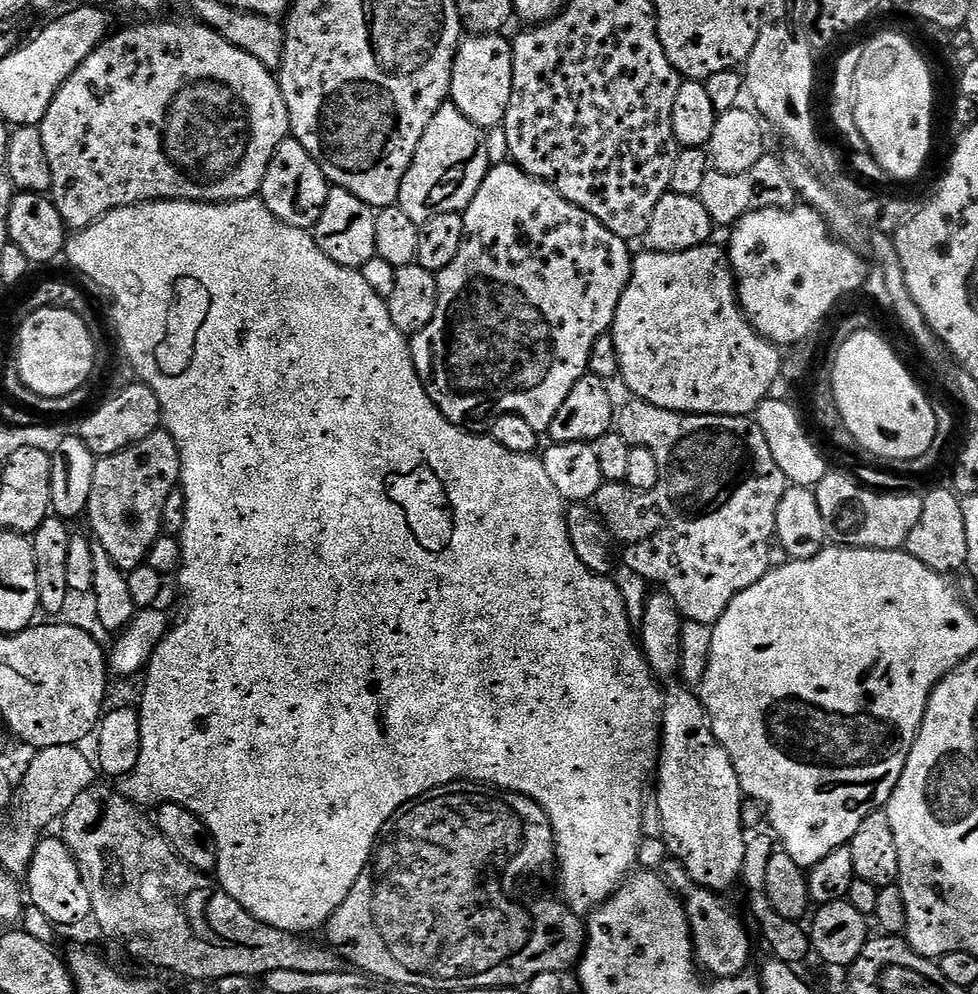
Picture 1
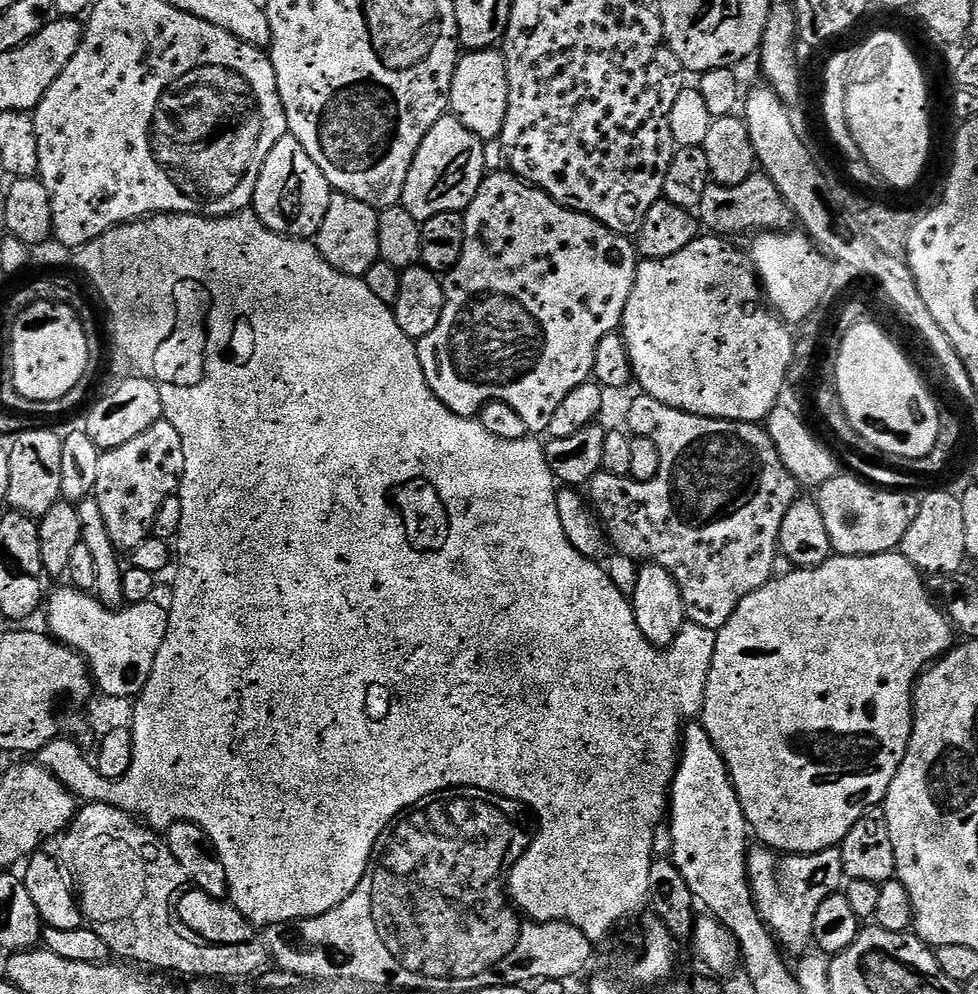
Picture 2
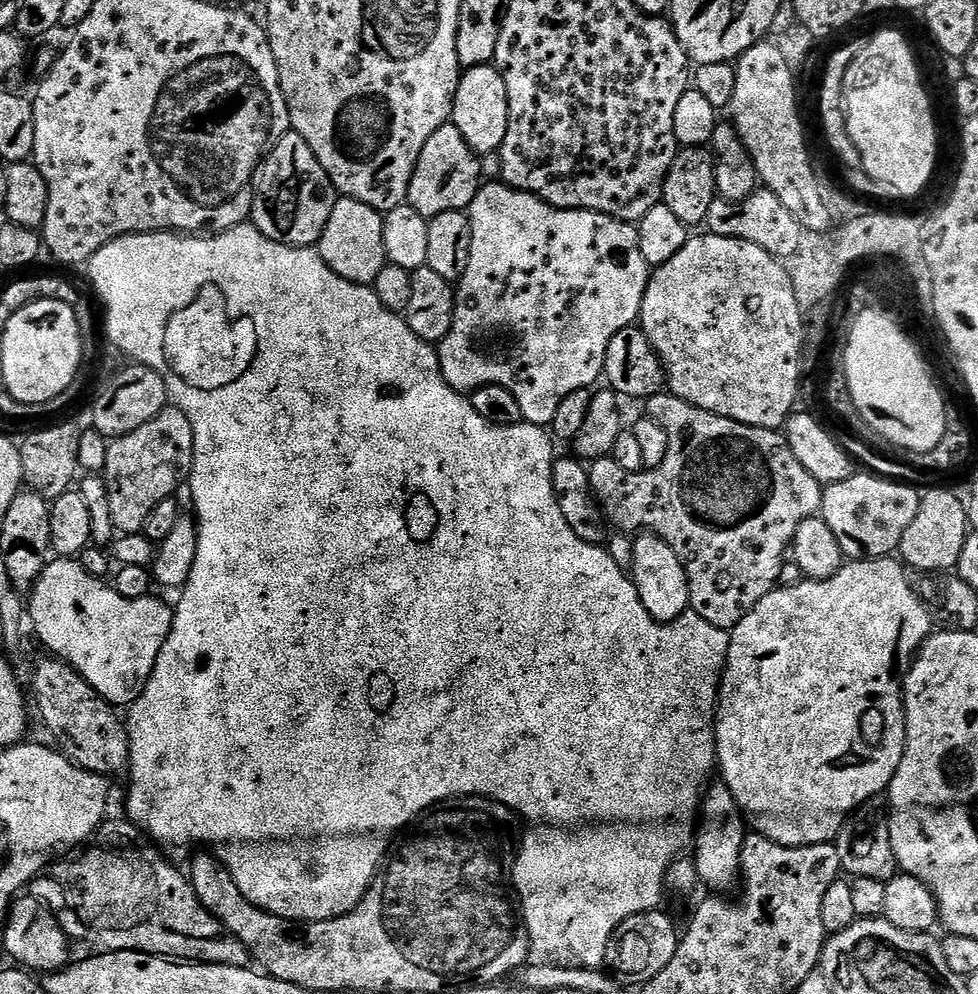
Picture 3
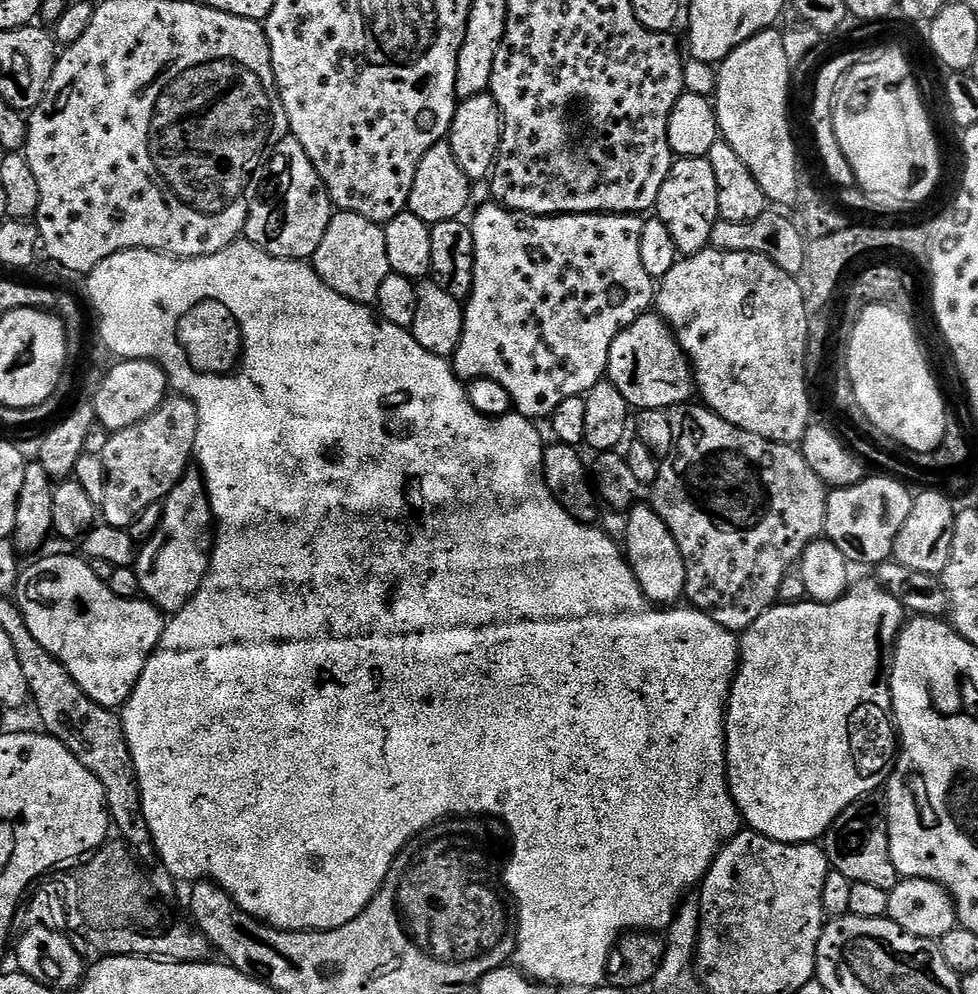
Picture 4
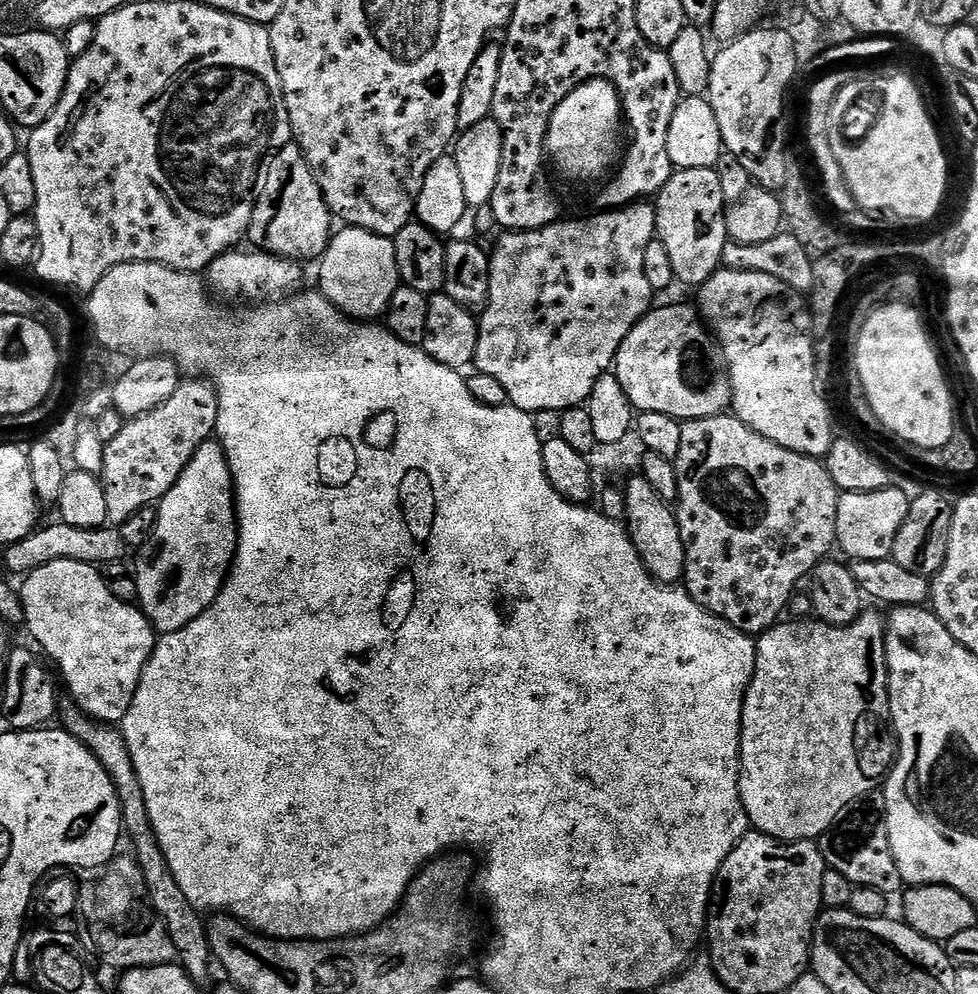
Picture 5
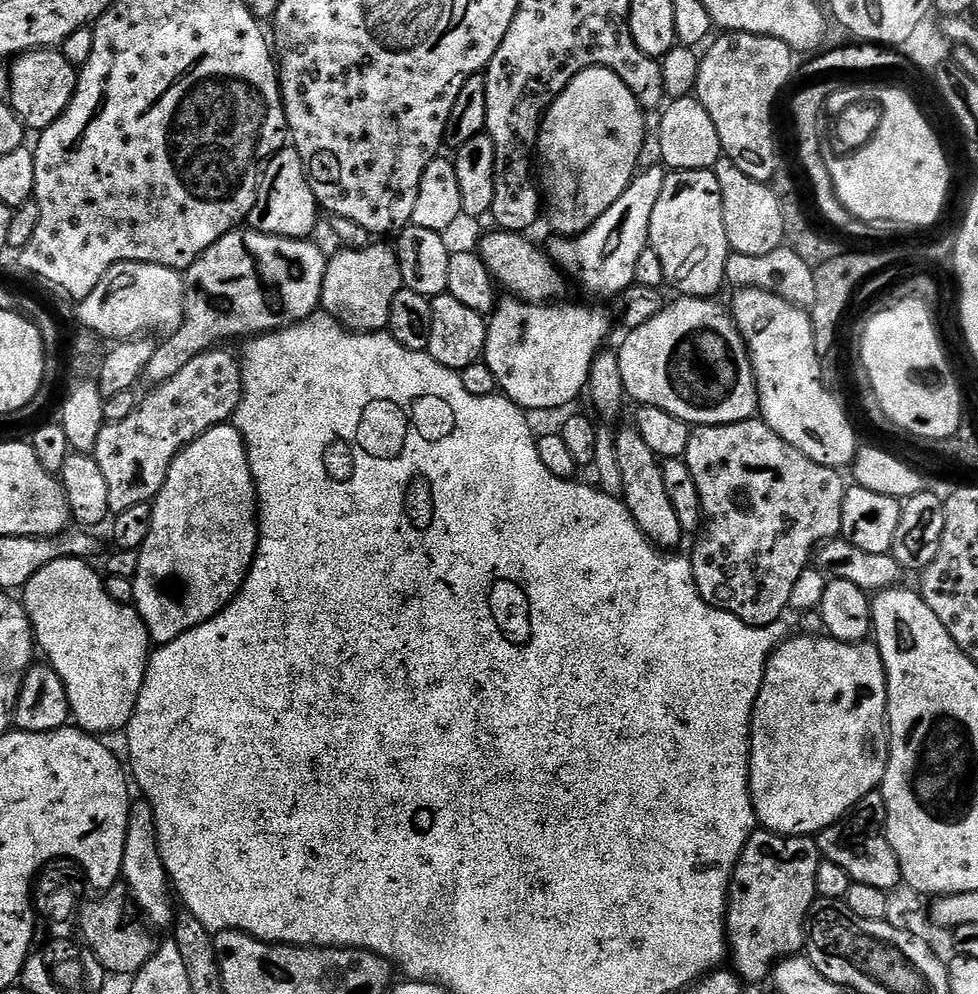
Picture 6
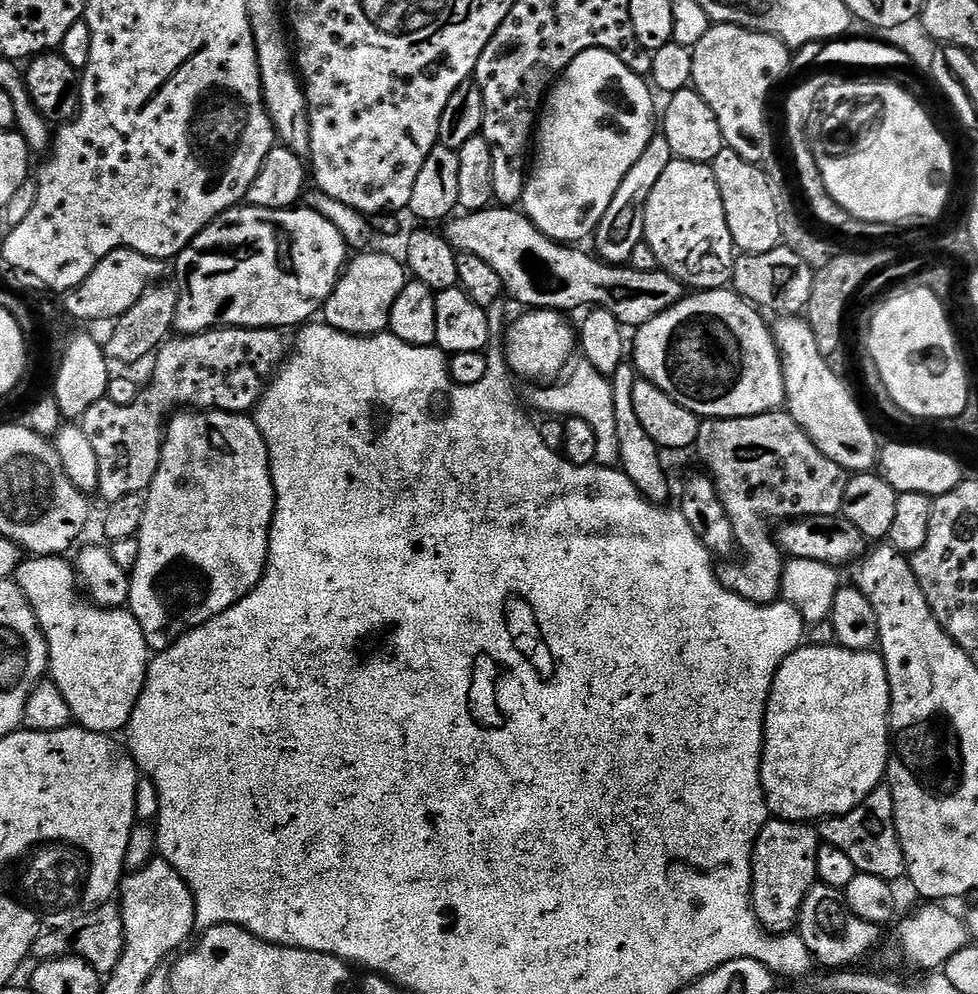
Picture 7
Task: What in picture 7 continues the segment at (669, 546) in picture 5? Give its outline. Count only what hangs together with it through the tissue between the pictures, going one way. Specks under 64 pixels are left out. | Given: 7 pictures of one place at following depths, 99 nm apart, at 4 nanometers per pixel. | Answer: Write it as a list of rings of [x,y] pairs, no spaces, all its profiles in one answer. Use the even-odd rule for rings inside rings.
[[[628,362],[620,364],[618,370],[610,378],[613,390],[615,425],[618,430],[619,443],[619,467],[634,482],[634,486],[640,491],[651,504],[661,506],[669,503],[668,495],[672,488],[668,485],[668,472],[664,469],[664,464],[660,461],[662,449],[642,430],[642,422],[638,422],[638,414],[634,411],[633,390],[638,379],[635,367]]]

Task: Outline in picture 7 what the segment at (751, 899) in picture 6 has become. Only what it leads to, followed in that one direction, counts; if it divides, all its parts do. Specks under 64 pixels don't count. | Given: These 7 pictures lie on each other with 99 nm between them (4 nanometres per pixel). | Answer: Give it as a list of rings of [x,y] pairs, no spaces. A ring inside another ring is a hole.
[[[772,818],[758,834],[752,855],[752,909],[766,931],[773,934],[788,934],[797,927],[802,902],[813,884],[817,883],[816,867],[821,843],[817,829],[808,822],[796,824],[792,820]]]

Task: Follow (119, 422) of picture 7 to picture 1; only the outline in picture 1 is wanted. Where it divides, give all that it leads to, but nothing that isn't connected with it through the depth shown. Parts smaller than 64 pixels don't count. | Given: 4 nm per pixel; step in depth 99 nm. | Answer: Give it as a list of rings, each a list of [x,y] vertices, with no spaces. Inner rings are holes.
[[[166,430],[151,432],[137,444],[97,459],[86,520],[92,523],[94,538],[102,542],[106,554],[125,574],[147,561],[154,542],[162,535],[166,498],[177,491],[179,482],[180,451]]]

